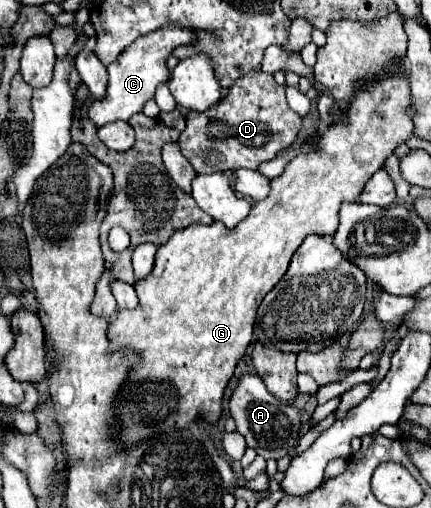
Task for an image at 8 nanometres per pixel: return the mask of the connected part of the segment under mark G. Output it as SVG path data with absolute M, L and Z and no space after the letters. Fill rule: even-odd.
M394 62L388 72L376 78L376 82L364 78L356 86L354 98L344 108L346 118L330 124L324 132L316 132L310 138L314 150L300 152L290 160L284 172L270 180L270 194L264 200L256 200L250 214L234 230L228 230L222 224L194 224L176 230L168 242L158 246L154 270L134 286L140 298L138 308L120 310L108 328L112 350L120 350L122 344L126 344L142 356L140 364L132 370L118 394L122 440L134 444L158 430L188 428L198 416L208 422L218 420L224 388L234 374L236 362L244 356L252 340L254 314L262 298L286 274L292 254L308 234L330 236L336 232L340 204L358 200L372 174L378 172L386 158L392 156L394 148L412 134L414 124L408 112L410 108L412 94L408 66L406 62L400 62L400 66Z

